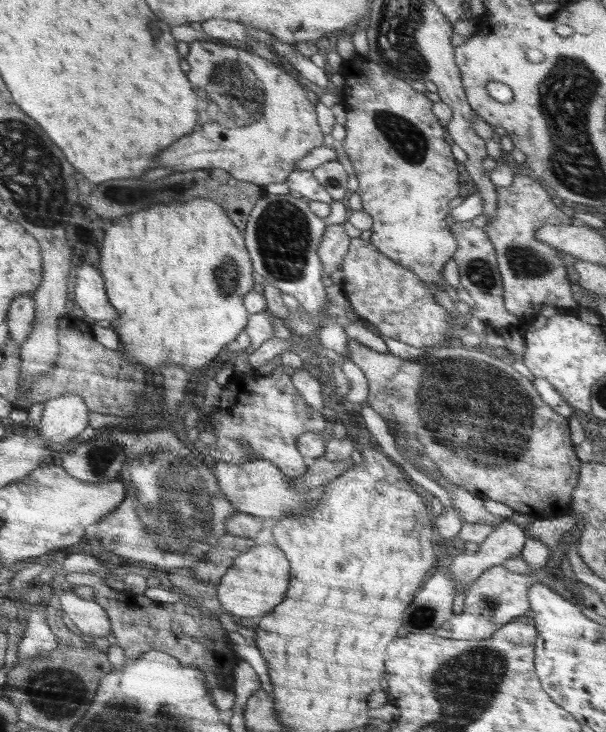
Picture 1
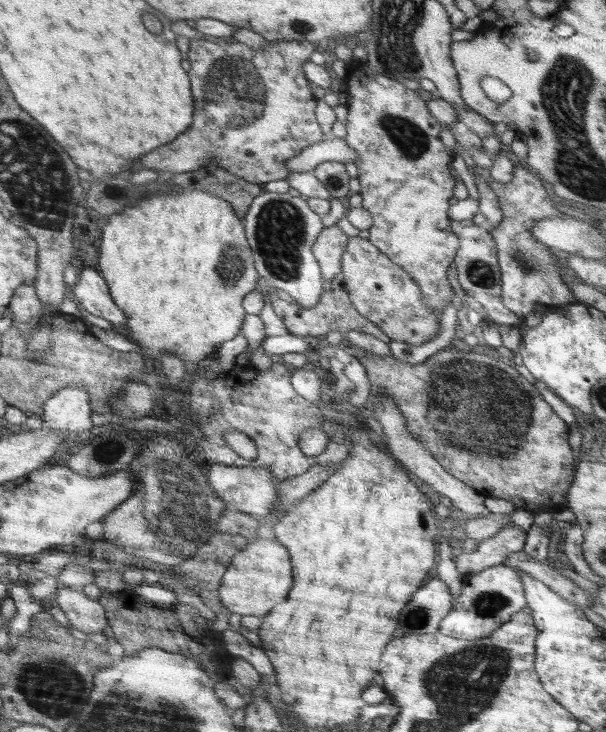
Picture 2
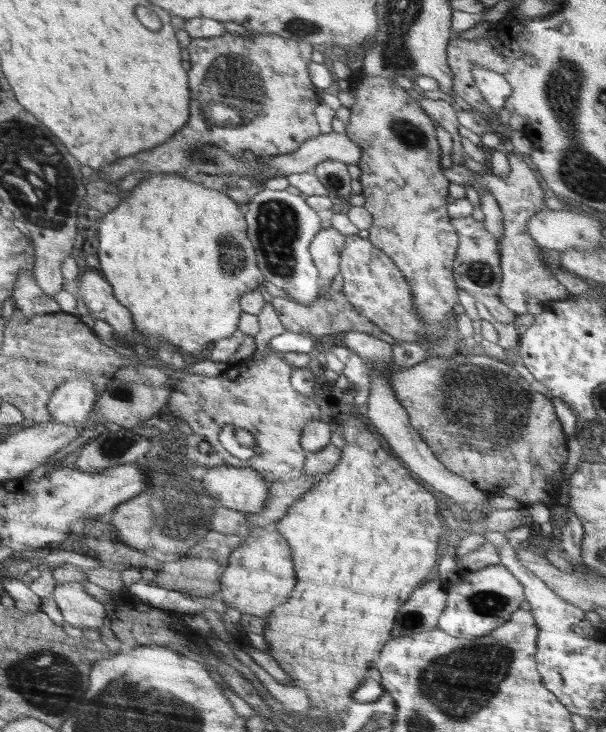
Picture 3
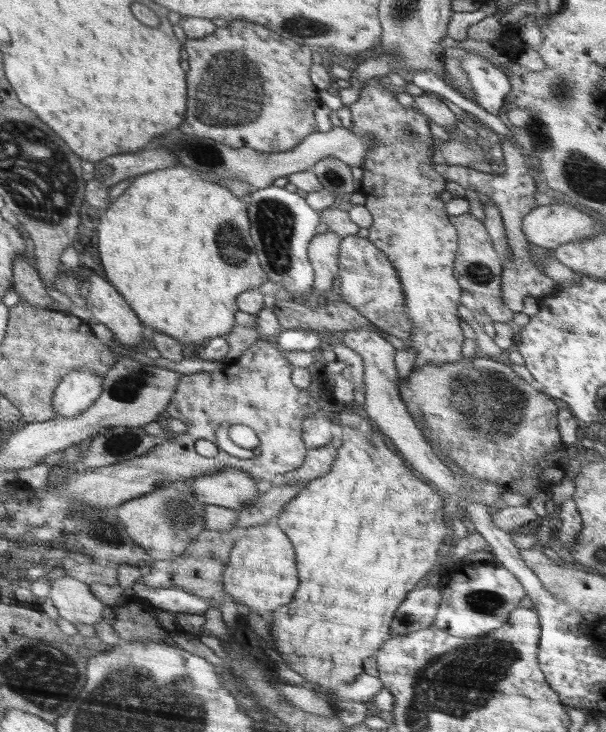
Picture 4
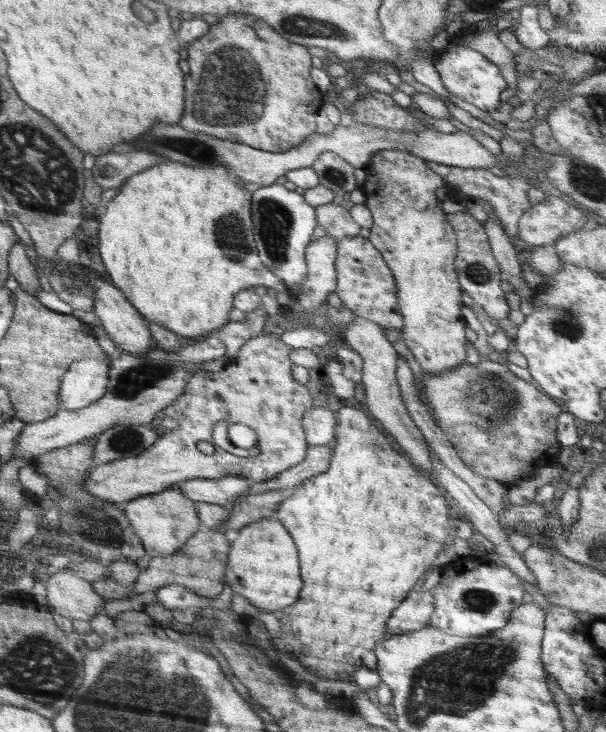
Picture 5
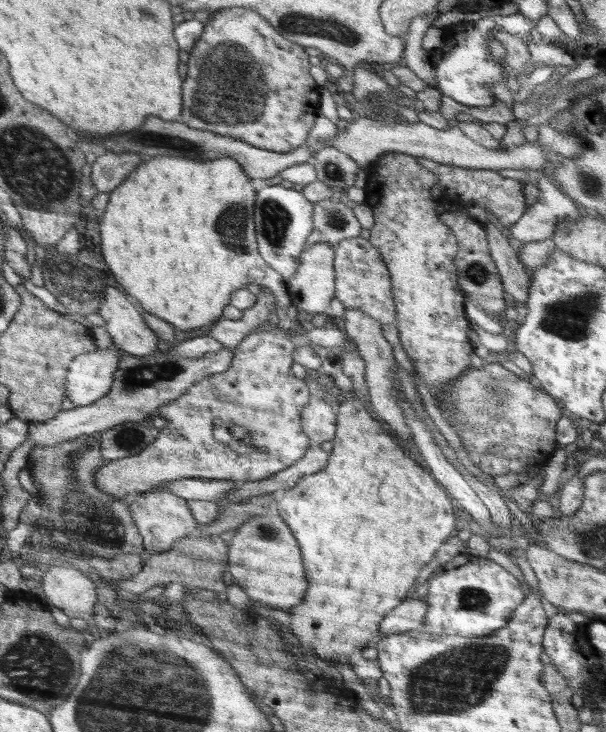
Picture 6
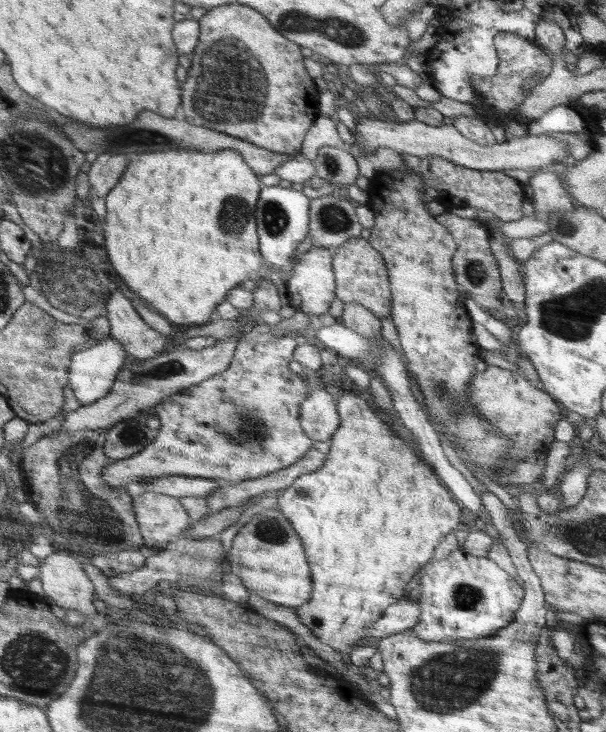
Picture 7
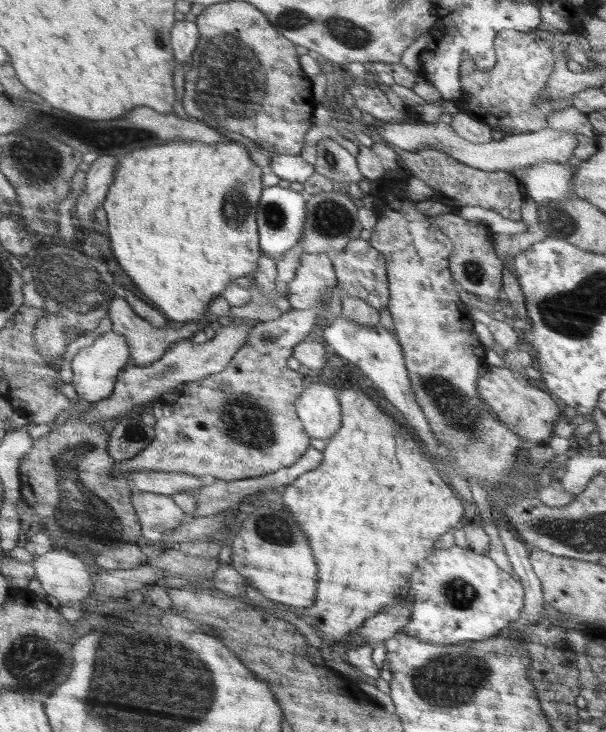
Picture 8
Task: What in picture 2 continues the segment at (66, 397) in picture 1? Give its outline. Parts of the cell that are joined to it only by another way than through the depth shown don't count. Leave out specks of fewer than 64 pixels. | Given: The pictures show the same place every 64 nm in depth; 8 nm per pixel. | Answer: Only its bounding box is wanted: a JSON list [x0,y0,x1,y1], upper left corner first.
[42,386,93,432]

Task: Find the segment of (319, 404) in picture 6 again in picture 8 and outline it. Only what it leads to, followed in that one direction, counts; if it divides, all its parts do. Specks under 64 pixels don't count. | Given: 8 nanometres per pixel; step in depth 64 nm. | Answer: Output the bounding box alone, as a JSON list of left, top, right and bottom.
[296,382,341,440]

